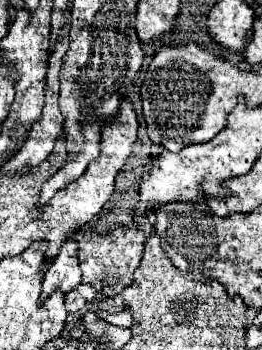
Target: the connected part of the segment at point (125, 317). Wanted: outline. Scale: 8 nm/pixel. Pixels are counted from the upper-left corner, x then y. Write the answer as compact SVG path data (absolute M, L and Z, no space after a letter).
M97 310L97 316L99 316L99 318L103 318L105 322L114 326L127 326L127 328L129 328L129 326L131 326L131 322L133 322L133 318L131 318L131 314L129 314L129 312L111 314L109 312L103 312L103 310Z

